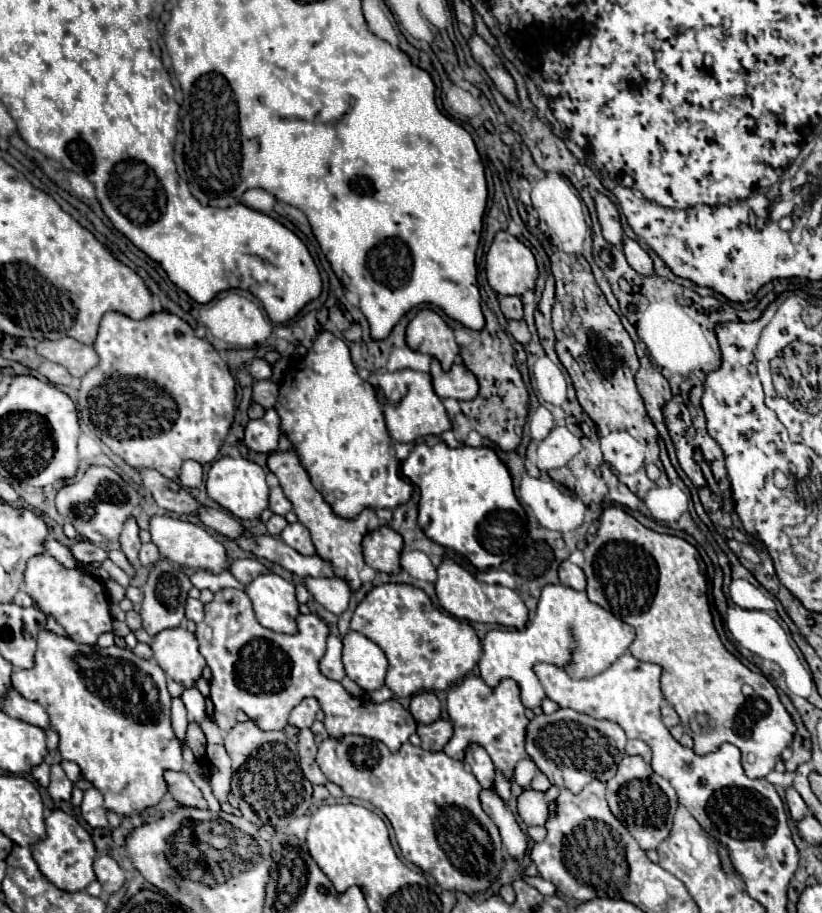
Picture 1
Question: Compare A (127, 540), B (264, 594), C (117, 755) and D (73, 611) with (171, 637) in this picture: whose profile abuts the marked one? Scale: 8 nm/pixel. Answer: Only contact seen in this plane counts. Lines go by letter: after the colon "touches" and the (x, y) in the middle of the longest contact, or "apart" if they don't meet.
A: apart
B: apart
C: touches (161, 668)
D: apart

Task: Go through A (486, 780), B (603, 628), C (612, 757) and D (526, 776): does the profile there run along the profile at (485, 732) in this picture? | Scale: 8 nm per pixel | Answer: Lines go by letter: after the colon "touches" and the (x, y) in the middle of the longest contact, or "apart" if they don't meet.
A: touches (484, 749)
B: touches (500, 682)
C: touches (524, 741)
D: touches (517, 763)

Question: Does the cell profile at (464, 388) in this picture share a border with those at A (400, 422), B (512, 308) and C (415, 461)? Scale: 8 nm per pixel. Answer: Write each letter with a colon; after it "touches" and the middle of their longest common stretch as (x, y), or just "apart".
A: touches (433, 387)
B: apart
C: apart

